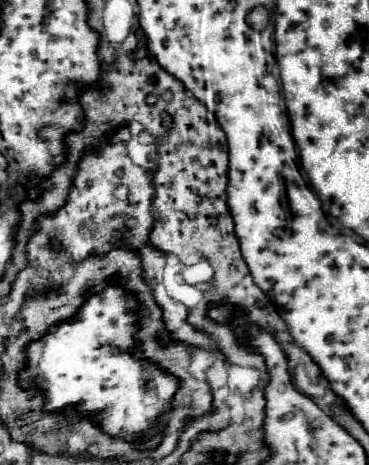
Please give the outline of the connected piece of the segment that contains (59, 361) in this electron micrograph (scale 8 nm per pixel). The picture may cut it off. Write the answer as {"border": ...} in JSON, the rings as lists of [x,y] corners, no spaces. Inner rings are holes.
{"border":[[[110,280],[108,288],[106,288],[102,294],[90,296],[90,302],[86,302],[86,306],[82,306],[82,310],[80,310],[80,314],[78,314],[76,320],[66,322],[66,324],[60,324],[60,326],[54,328],[48,336],[44,336],[42,340],[36,340],[36,342],[32,342],[32,344],[28,346],[28,370],[20,376],[20,384],[26,386],[26,388],[42,388],[42,390],[46,392],[46,398],[48,398],[48,400],[46,400],[46,412],[58,412],[58,410],[64,410],[66,406],[74,404],[78,410],[92,414],[92,416],[100,422],[100,426],[102,426],[102,430],[104,430],[106,434],[112,434],[112,436],[116,436],[116,438],[134,438],[134,436],[140,436],[140,434],[148,434],[150,440],[148,440],[146,446],[152,448],[152,446],[158,444],[158,432],[160,432],[158,416],[168,408],[168,400],[170,400],[170,396],[176,392],[178,380],[176,380],[174,376],[170,376],[168,372],[156,368],[156,366],[150,366],[150,364],[146,364],[146,362],[142,362],[142,360],[136,360],[136,358],[128,352],[128,350],[134,346],[132,334],[136,332],[136,314],[132,312],[134,308],[136,308],[136,300],[134,300],[132,296],[128,296],[128,294],[122,290],[122,286],[120,286],[118,282]]]}

